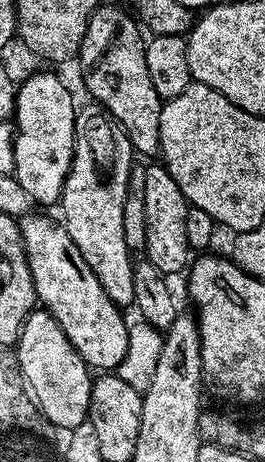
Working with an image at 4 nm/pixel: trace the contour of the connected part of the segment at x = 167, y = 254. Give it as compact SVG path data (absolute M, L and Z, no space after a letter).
M153 161L145 167L145 180L143 181L143 202L147 204L147 245L145 246L143 255L148 259L155 269L161 271L162 275L172 277L186 270L191 263L191 248L187 241L187 213L190 206L183 197L183 189L179 189L179 185L175 185L175 177L171 177L171 173L160 162Z

